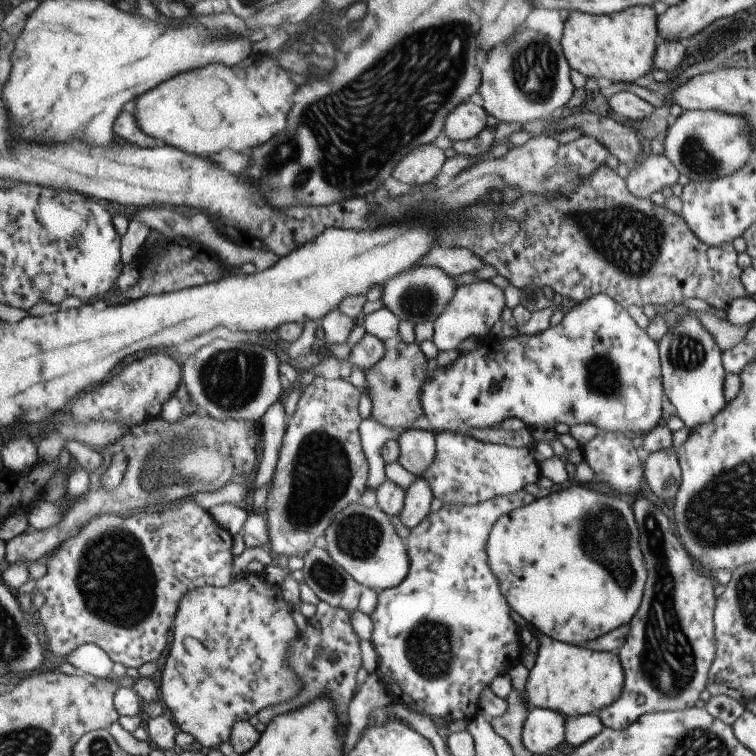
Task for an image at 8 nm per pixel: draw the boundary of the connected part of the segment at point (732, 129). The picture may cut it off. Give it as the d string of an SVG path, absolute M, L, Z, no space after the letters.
M687 110L666 132L664 155L674 164L678 173L690 181L703 182L733 174L754 158L751 131L745 126L745 121L718 110Z

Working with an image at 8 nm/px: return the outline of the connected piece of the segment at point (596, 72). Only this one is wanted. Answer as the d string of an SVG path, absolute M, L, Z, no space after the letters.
M634 6L610 16L592 16L580 12L570 14L568 22L564 24L560 45L569 68L586 78L633 84L654 67L659 40L654 8Z

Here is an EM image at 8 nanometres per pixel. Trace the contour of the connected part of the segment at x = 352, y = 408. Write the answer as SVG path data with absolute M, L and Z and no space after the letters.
M316 376L312 384L303 390L298 406L296 406L296 412L287 418L287 430L284 436L282 449L280 450L278 465L271 481L272 486L270 488L270 493L268 494L268 501L266 502L269 543L272 545L272 550L274 550L276 554L284 554L284 556L287 556L288 558L295 555L303 558L307 555L308 550L315 546L316 539L326 533L328 526L330 526L330 524L335 520L337 513L342 511L344 508L347 508L350 504L358 503L361 500L362 494L367 490L367 483L369 480L369 463L361 446L359 429L363 420L360 418L358 410L360 396L361 390L355 388L348 379L343 380L340 378L329 380L321 376Z

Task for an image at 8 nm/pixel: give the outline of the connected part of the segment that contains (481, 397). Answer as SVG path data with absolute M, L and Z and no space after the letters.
M599 293L589 297L586 301L570 308L564 314L564 319L557 326L550 326L544 332L532 334L532 336L518 335L515 338L504 338L498 340L495 337L489 339L480 338L478 346L471 352L461 354L449 363L441 362L434 372L434 380L426 382L421 391L421 404L430 421L430 425L436 430L462 430L466 432L472 428L496 428L504 420L519 419L526 427L540 427L554 430L558 424L572 427L578 424L590 424L596 426L603 432L620 432L627 435L641 434L661 425L662 420L662 398L664 398L663 381L661 377L661 361L659 347L646 329L639 328L630 314L620 304L617 304L610 296Z

